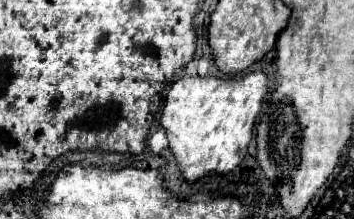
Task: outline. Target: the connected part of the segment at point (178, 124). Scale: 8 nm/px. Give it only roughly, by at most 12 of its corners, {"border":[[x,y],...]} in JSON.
{"border":[[242,79],[172,83],[160,125],[184,179],[242,163],[266,93]]}

